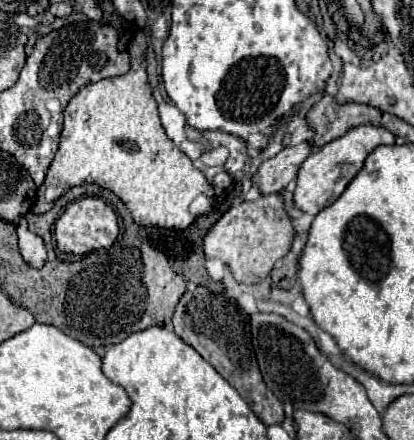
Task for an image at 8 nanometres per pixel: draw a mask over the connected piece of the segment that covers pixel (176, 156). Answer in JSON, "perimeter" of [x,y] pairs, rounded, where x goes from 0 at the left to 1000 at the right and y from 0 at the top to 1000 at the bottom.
{"perimeter":[[[333,73],[314,95],[319,150],[304,168],[251,177],[242,186],[203,195],[155,250],[155,295],[145,305],[145,336],[111,391],[111,409],[97,423],[111,464],[82,464],[82,482],[101,486],[126,473],[126,459],[174,423],[193,418],[237,418],[275,436],[314,477],[333,514],[382,514],[382,518],[430,518],[444,523],[469,507],[478,491],[510,480],[514,450],[488,436],[507,432],[507,414],[483,386],[464,377],[464,364],[401,309],[382,241],[367,218],[353,161],[353,77]]]}

